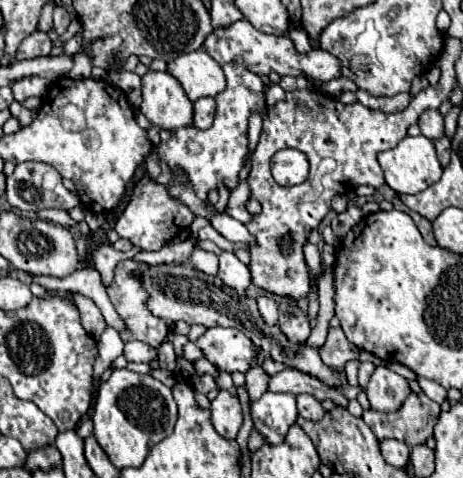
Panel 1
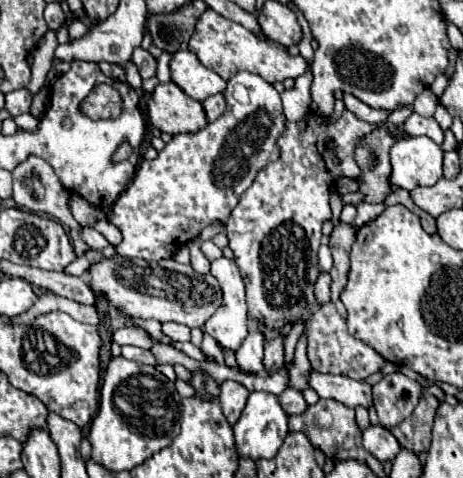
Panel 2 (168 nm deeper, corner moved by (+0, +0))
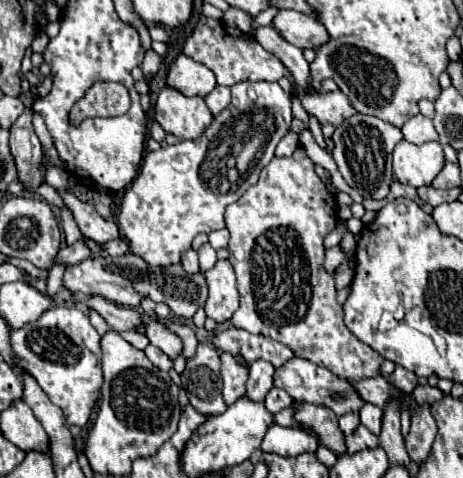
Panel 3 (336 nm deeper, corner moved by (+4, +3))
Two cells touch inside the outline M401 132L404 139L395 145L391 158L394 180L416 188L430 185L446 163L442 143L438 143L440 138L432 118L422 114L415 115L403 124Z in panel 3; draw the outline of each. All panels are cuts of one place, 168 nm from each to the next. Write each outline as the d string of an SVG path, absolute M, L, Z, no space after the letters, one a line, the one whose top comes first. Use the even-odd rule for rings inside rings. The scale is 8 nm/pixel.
M422 114L407 120L401 127L401 132L406 141L416 145L422 145L429 141L439 142L440 139L432 118L424 117Z
M405 138L395 145L391 160L394 180L416 188L430 185L446 163L442 143L416 145Z

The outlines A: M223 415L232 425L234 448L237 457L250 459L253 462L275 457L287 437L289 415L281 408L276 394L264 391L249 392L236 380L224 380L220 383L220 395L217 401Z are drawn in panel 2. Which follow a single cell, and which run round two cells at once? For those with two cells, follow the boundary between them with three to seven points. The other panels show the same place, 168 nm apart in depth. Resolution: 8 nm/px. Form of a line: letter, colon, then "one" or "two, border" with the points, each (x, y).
A: two, border (250, 392), (242, 412), (231, 424)

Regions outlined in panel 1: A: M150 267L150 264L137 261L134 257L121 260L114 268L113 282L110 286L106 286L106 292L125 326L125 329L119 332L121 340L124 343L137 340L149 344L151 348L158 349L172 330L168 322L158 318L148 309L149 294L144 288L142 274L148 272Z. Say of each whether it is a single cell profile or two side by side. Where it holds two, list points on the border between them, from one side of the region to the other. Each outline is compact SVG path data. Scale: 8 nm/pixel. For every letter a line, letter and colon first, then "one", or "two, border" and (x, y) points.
A: one

